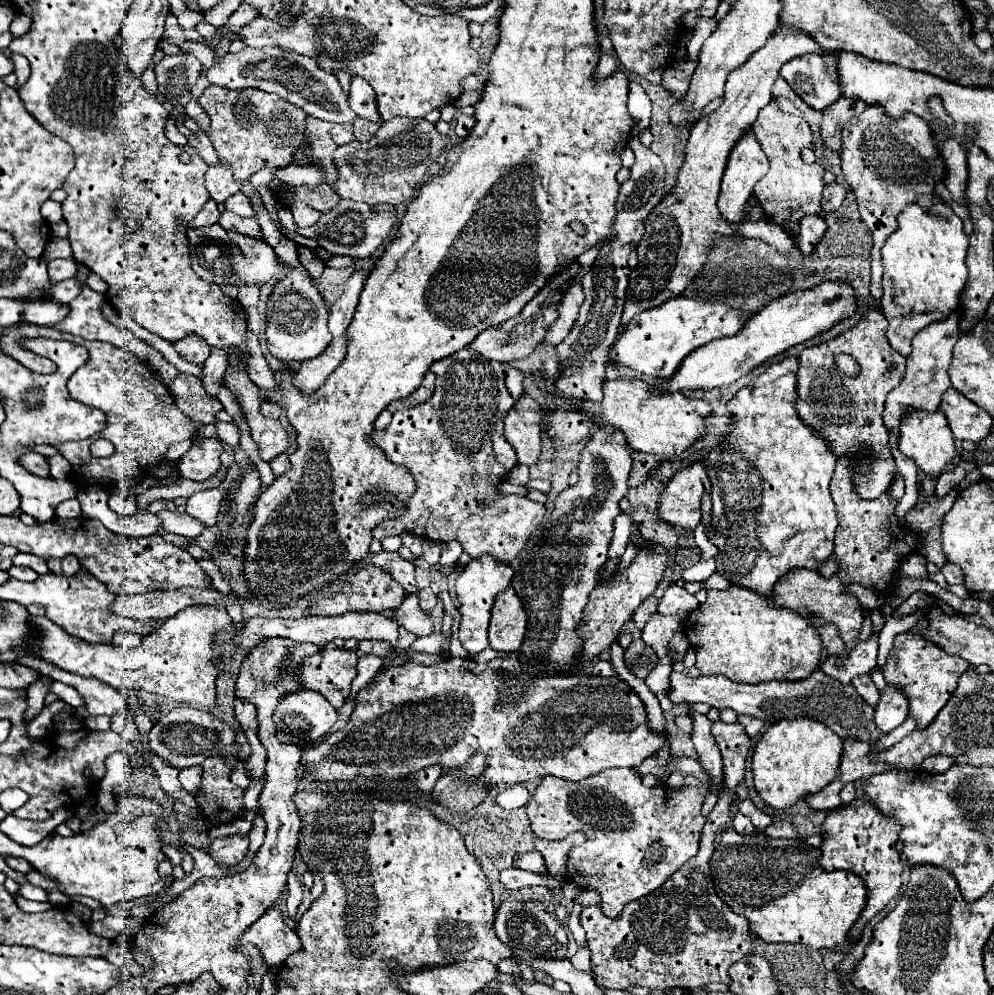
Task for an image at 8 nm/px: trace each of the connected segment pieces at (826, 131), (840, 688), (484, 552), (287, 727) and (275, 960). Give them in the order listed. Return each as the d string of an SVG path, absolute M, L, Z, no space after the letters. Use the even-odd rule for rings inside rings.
M841 96L837 102L833 102L833 106L825 108L823 110L823 122L821 122L821 136L825 140L825 146L839 152L841 150L841 130L843 130L843 126L851 118L859 116L865 108L867 108L865 102L845 98L845 96Z
M815 670L807 680L795 680L795 682L771 680L771 682L763 682L763 684L755 684L755 686L731 682L729 678L725 678L721 674L689 678L685 674L673 672L669 698L673 700L673 704L705 702L711 708L719 708L719 710L731 708L737 714L747 714L747 716L759 718L763 722L777 722L783 718L813 718L813 720L819 720L825 726L829 726L843 740L847 740L847 738L863 740L863 742L869 742L871 746L883 738L883 732L877 730L877 726L873 726L875 708L869 706L851 684L845 686L845 684L825 676L821 670Z
M463 348L463 350L459 350L457 354L451 354L449 358L441 358L441 362L435 362L435 364L429 368L429 370L437 376L433 396L431 396L427 402L423 402L421 406L413 406L413 408L409 408L409 410L399 410L399 412L395 412L391 424L389 424L385 430L373 430L371 438L373 438L373 442L385 452L385 456L387 456L391 462L397 462L397 464L407 466L407 468L411 470L411 474L415 476L415 480L417 480L417 494L413 494L413 496L405 501L405 508L403 508L401 516L379 524L377 528L373 530L373 536L375 536L377 540L383 540L385 536L395 536L395 534L399 534L399 532L411 532L411 534L417 534L417 536L421 536L421 538L425 538L425 540L441 542L441 544L443 544L443 542L455 540L455 542L459 542L459 544L463 546L463 550L465 550L471 558L475 558L475 560L481 558L481 556L491 556L491 558L495 558L497 562L509 564L521 550L525 550L529 538L531 538L531 536L535 534L535 530L541 526L543 516L545 516L545 506L539 504L539 502L529 500L527 496L501 494L499 488L497 488L497 484L505 482L507 476L509 476L509 470L517 464L517 452L513 450L513 446L507 442L507 438L505 438L505 434L503 434L503 432L505 432L505 428L503 428L503 418L505 418L505 414L509 412L509 408L515 404L515 400L513 400L511 392L509 392L507 386L505 386L505 372L503 372L503 366L501 366L499 362L489 362L489 358L477 358L477 354L471 354L471 352L473 352L473 350Z
M301 688L293 694L285 694L281 698L281 704L277 704L277 710L273 712L273 722L277 726L277 738L287 744L297 744L297 746L307 746L309 742L325 736L331 726L337 722L337 710L325 700L323 694L315 690Z
M279 906L269 908L241 938L241 944L255 944L269 966L281 966L289 954L299 950L301 938L283 922Z

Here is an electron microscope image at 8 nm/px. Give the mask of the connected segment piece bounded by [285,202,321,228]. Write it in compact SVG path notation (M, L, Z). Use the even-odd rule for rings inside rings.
M297 202L297 204L285 204L288 208L291 208L291 212L293 212L293 220L295 220L295 224L299 226L299 228L307 228L307 226L313 226L317 220L319 220L319 212L317 210L313 210L313 208L309 208L307 204L301 204L301 202Z

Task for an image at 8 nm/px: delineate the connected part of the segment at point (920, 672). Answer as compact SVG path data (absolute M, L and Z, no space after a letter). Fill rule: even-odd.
M919 620L911 630L896 636L887 656L887 664L883 666L883 676L887 684L903 688L905 696L909 698L909 716L919 722L919 728L925 728L951 698L953 690L957 688L957 678L969 668L969 662L953 654L943 654L943 650L937 650L937 646L931 642L925 642L925 638L921 638L921 626L925 626L925 622Z

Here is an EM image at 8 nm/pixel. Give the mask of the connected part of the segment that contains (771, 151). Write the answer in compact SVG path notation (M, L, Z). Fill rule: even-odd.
M773 100L769 102L761 112L759 118L753 124L753 132L759 136L761 148L769 158L769 172L755 184L755 192L753 196L757 198L765 218L771 224L777 224L779 228L783 228L791 238L795 238L799 234L799 220L803 216L809 214L817 214L817 216L827 216L827 212L823 212L821 208L821 192L823 192L823 174L825 174L825 166L815 162L815 164L807 164L801 158L801 150L803 148L813 148L813 132L809 128L809 124L803 124L799 118L785 114L779 104Z

